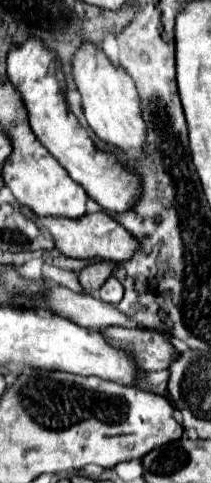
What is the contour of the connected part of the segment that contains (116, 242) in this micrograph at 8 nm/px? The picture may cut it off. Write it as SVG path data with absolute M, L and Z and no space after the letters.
M31 212L29 216L35 218L39 230L51 236L55 248L67 258L101 258L101 260L121 262L121 260L129 260L129 256L133 256L133 252L137 250L137 240L133 240L133 236L129 236L129 232L125 232L125 228L121 228L121 224L117 224L105 212L93 212L93 214L87 212L81 218L65 218L65 216L37 218Z

